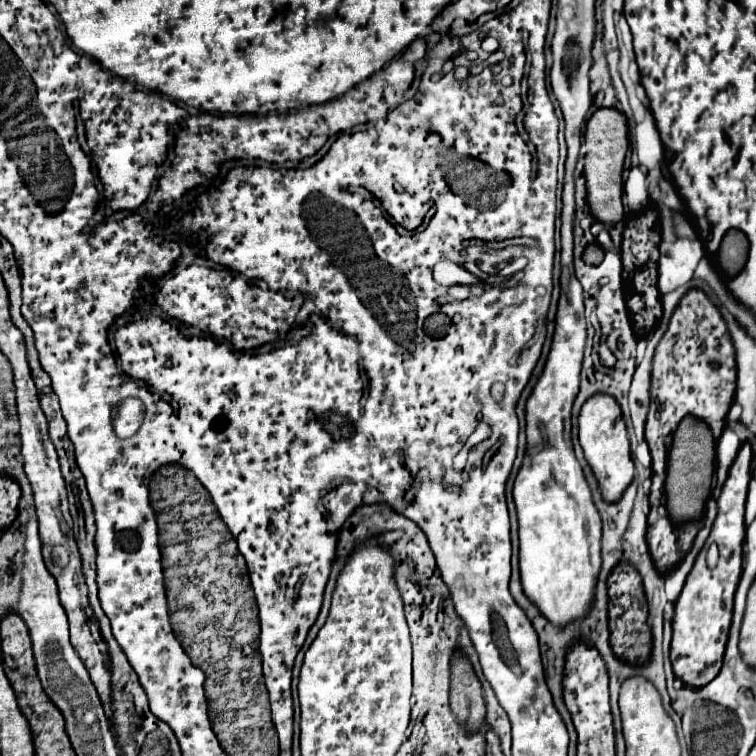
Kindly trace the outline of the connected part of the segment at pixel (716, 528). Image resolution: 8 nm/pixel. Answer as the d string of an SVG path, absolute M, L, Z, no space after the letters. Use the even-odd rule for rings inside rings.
M745 442L729 470L729 476L721 488L721 496L717 498L717 518L713 522L711 534L695 558L693 570L689 572L685 586L675 602L673 614L673 640L671 640L671 664L677 678L685 684L699 688L711 682L721 670L723 652L731 626L733 612L733 594L737 590L737 582L741 576L741 556L743 556L743 538L745 538L745 498L747 484L751 480L751 446ZM717 542L719 546L719 562L711 570L705 564L707 546Z

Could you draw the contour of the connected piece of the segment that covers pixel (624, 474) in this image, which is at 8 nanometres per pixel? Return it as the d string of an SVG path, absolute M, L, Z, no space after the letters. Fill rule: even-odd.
M597 394L583 404L581 414L579 414L579 444L585 452L587 464L591 466L591 470L599 482L603 500L609 504L617 502L623 496L625 488L633 482L635 468L633 468L631 452L629 452L627 428L621 418L621 408L613 396Z

